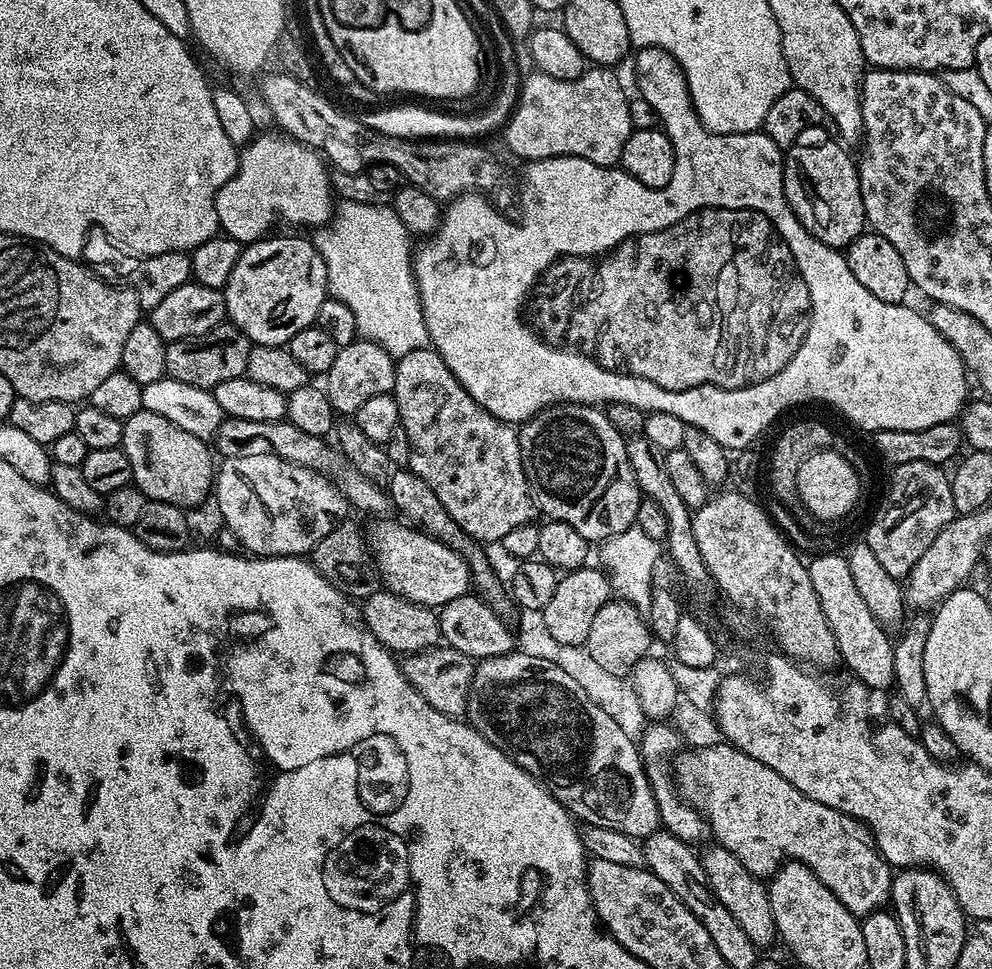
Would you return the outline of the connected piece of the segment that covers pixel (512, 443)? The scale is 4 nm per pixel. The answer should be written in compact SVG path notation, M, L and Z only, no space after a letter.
M429 346L418 350L410 350L410 354L401 356L396 360L396 373L394 374L394 386L391 393L392 397L398 402L400 425L405 428L410 442L409 465L411 471L416 472L418 478L422 478L422 482L426 482L426 486L430 486L430 490L434 490L438 502L442 502L442 506L446 508L446 514L450 514L450 518L454 518L454 522L458 522L458 526L464 533L471 536L474 541L483 542L487 545L506 538L507 532L515 530L517 526L533 523L534 517L532 515L537 515L538 509L536 501L532 499L532 491L528 488L528 479L522 466L520 438L517 429L505 420L494 418L494 414L490 414L490 410L478 406L478 402L474 402L474 398L470 398L470 394L462 386L462 382L458 382L458 378L454 378L450 366L446 366L446 362L436 353L435 348Z

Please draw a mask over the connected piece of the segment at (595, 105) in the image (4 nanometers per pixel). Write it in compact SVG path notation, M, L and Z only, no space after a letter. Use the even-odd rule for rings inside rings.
M592 66L585 70L578 78L563 80L562 78L550 78L550 74L542 74L535 70L529 71L529 76L526 78L524 76L520 85L520 94L517 98L516 108L509 117L508 123L502 129L502 135L504 135L505 142L508 143L509 150L514 155L521 156L521 161L524 162L541 160L542 158L550 158L551 156L573 156L574 158L586 158L586 162L594 162L599 168L611 168L619 165L622 146L626 146L626 142L634 129L631 126L630 112L628 110L630 96L624 93L624 88L620 85L619 78L612 72L615 71L608 66Z

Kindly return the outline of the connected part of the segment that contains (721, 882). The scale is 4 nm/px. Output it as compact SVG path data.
M713 843L705 847L699 857L710 890L718 898L718 902L722 902L722 906L726 906L730 915L742 925L742 930L750 938L750 942L754 942L758 950L777 943L774 914L770 914L770 898L765 881L750 874L750 870L746 870L746 866L742 866L742 862L738 862L738 858L734 858L734 854L730 854L730 850L726 850L721 844Z

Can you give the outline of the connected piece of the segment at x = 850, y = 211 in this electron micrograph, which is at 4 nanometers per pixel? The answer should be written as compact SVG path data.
M824 140L821 144L797 142L783 153L784 196L801 226L814 239L831 248L844 250L865 231L866 221L860 179L856 173L857 161L848 157L843 143L832 140Z

